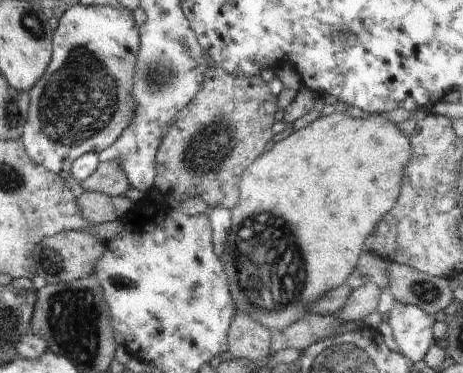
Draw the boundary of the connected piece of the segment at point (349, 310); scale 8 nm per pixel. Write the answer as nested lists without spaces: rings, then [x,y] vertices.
[[[365,283],[359,288],[352,290],[350,297],[347,297],[338,318],[346,323],[358,321],[367,315],[374,313],[378,308],[378,301],[383,290],[375,283]]]

